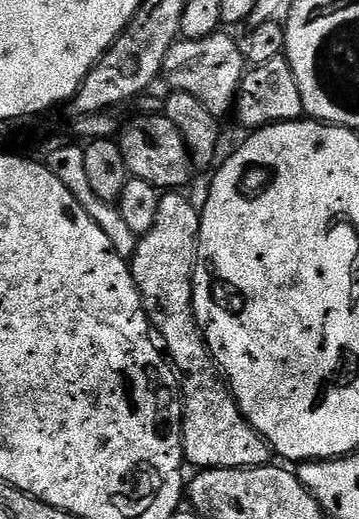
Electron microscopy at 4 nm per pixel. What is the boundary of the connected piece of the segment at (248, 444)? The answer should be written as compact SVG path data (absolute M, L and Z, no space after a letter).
M169 190L159 202L159 215L155 218L155 226L147 230L147 234L137 241L137 249L132 259L133 281L145 303L145 313L149 316L152 331L159 337L168 359L171 361L179 377L179 395L183 401L183 419L181 421L181 437L185 451L185 463L194 469L202 468L258 468L271 460L271 449L268 440L249 424L237 399L229 390L229 385L197 325L193 309L193 271L197 265L197 239L201 225L201 213L198 205L192 204L181 190Z

